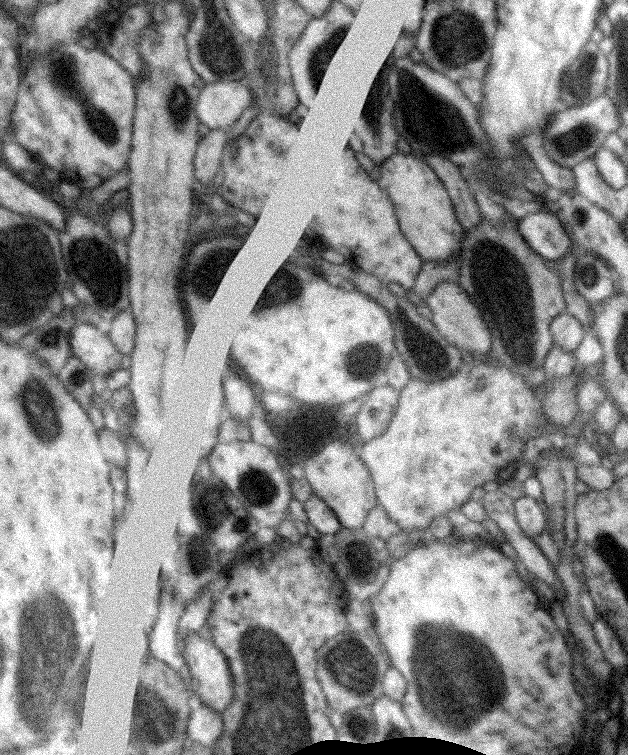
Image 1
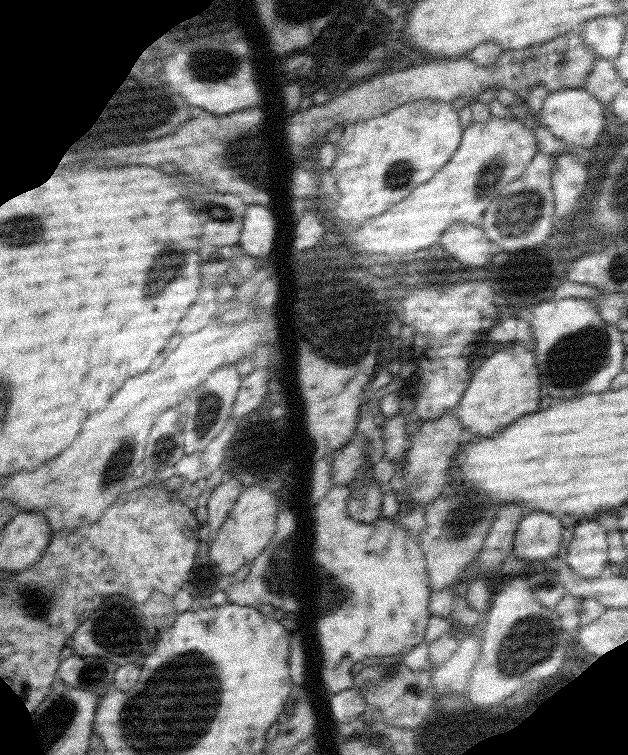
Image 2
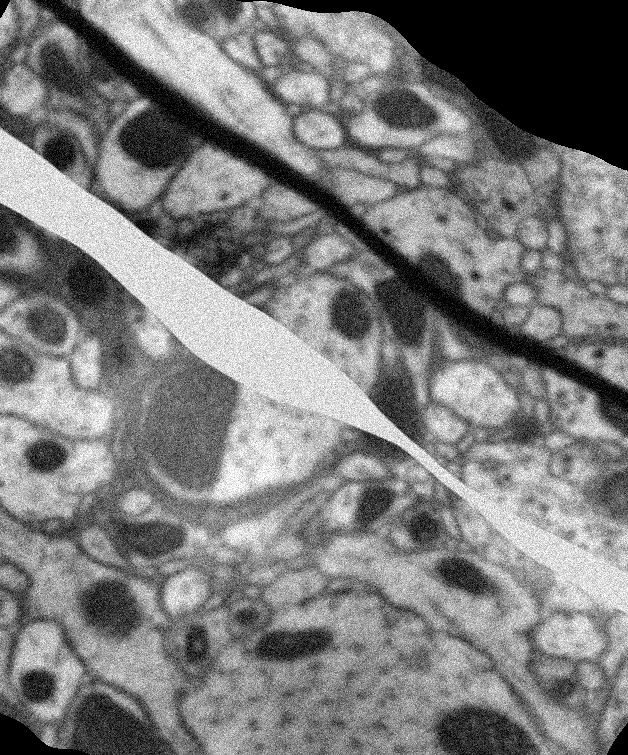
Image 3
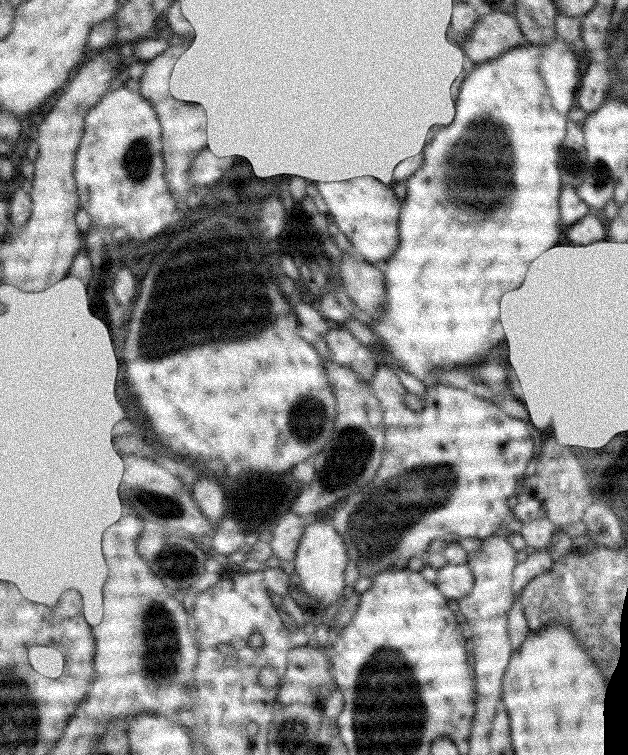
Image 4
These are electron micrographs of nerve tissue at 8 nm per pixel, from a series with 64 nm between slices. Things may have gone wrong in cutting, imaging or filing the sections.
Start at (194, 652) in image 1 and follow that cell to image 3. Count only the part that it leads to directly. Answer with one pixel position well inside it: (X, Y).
(575, 635)

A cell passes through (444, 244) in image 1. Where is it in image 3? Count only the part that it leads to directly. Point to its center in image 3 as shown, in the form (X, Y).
(222, 173)

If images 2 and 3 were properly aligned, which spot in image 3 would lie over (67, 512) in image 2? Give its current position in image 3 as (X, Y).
(508, 608)

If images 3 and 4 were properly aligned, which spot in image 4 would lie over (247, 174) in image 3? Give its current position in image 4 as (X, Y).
(380, 244)

